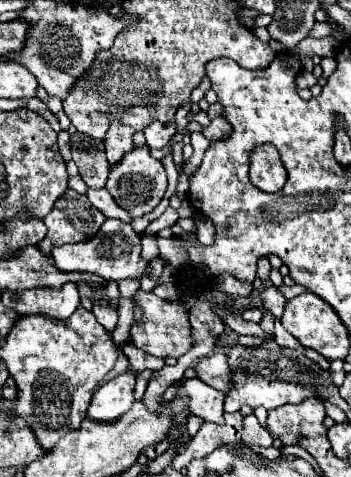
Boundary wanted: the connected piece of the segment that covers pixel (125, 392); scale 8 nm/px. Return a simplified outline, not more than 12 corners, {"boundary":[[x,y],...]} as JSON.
{"boundary":[[128,370],[94,392],[88,416],[116,420],[134,402]]}

